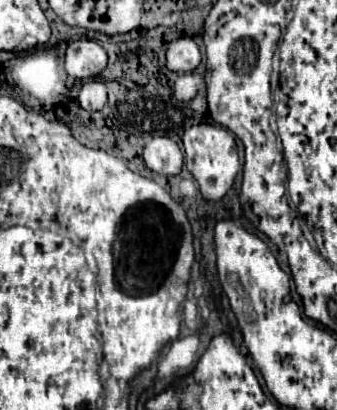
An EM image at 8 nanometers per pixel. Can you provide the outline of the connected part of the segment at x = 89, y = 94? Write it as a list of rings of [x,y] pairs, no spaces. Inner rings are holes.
[[[88,81],[78,97],[82,109],[86,111],[100,111],[106,105],[106,85],[102,81]]]

